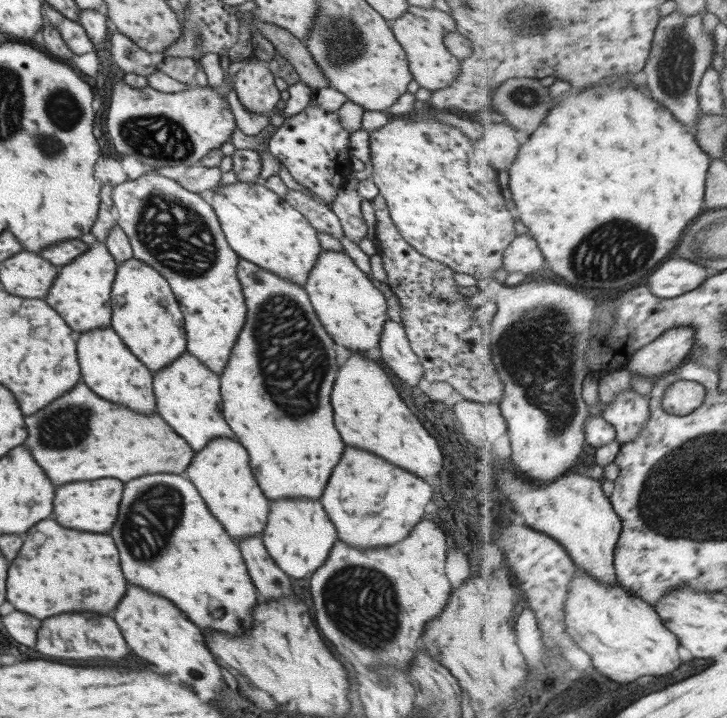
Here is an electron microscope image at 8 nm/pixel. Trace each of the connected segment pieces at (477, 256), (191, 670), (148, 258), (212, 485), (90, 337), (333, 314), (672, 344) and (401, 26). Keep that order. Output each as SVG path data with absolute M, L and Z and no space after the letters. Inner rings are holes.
M403 117L392 122L387 122L384 126L377 128L377 130L369 133L369 158L371 162L371 172L369 172L369 178L373 181L373 184L377 187L378 194L381 195L387 206L389 212L389 218L393 222L393 226L397 228L397 232L401 235L401 238L413 248L435 262L441 262L448 266L453 272L459 272L461 274L469 274L473 276L475 280L481 285L481 289L493 288L495 285L505 280L504 274L504 254L508 250L508 247L517 238L517 232L515 232L515 221L517 215L514 208L511 206L511 200L509 196L503 196L501 189L499 188L499 174L497 174L497 180L495 180L495 168L491 166L491 162L486 162L484 156L477 154L476 146L474 142L461 132L461 130L453 127L453 125L447 125L447 123L441 123L435 121L435 119L423 119L423 117L413 117L411 120L405 120Z
M129 586L125 598L121 598L111 618L121 628L121 636L129 644L131 652L135 652L135 656L159 668L159 672L169 676L169 680L189 686L193 692L197 690L199 698L219 700L217 694L223 686L221 670L215 664L213 656L207 652L197 626L189 624L189 620L183 618L181 610L177 610L171 600L165 602L165 598L157 598L155 594L145 594L145 590Z
M148 170L137 179L127 179L115 185L111 189L110 197L117 210L116 224L128 238L132 258L157 270L168 282L176 298L182 312L186 352L195 356L203 366L207 366L209 372L219 376L229 360L229 352L244 324L247 309L241 285L235 274L239 258L227 244L213 209L203 201L199 193L185 190L175 180L157 174L153 170ZM181 246L187 250L181 252L179 250Z
M219 438L210 441L194 454L185 468L185 476L195 486L207 510L223 526L229 538L237 543L249 536L260 536L265 526L270 502L261 494L259 486L253 480L245 450L233 440Z
M110 326L81 332L75 346L80 382L91 392L95 392L103 400L125 406L127 410L133 410L143 416L154 412L156 406L152 393L152 373L129 352Z
M321 250L313 268L307 272L303 286L317 320L335 344L377 357L379 336L388 316L381 291L371 283L372 279L361 272L345 253Z
M689 326L673 328L655 342L640 348L625 366L632 374L659 378L683 364L695 345L695 330Z
M409 5L403 15L395 18L391 30L395 34L395 40L401 44L406 59L409 60L409 72L413 80L421 88L435 91L449 86L455 80L455 76L460 72L460 61L445 50L442 39L445 34L456 31L456 22L446 8L438 5L432 8L417 8Z

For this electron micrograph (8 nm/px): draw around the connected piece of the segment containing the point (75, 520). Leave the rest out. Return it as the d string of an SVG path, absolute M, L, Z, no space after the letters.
M97 478L93 482L73 482L69 486L59 486L53 498L53 514L55 522L63 528L83 530L83 532L97 532L107 534L117 518L117 506L121 498L123 484L113 478Z

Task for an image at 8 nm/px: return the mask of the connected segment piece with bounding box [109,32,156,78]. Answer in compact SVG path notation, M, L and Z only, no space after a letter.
M115 32L109 38L109 42L114 68L121 69L124 73L139 74L145 78L156 71L156 67L151 64L149 54L136 46L129 38Z

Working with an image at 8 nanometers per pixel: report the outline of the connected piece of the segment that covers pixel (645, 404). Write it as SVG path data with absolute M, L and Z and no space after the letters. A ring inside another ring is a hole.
M627 386L621 389L613 402L603 404L601 416L615 428L616 441L620 445L632 442L647 428L651 418L650 399L635 392L635 388Z

